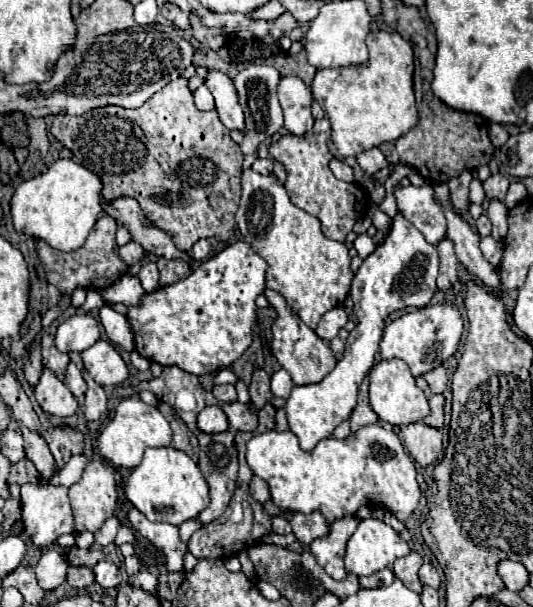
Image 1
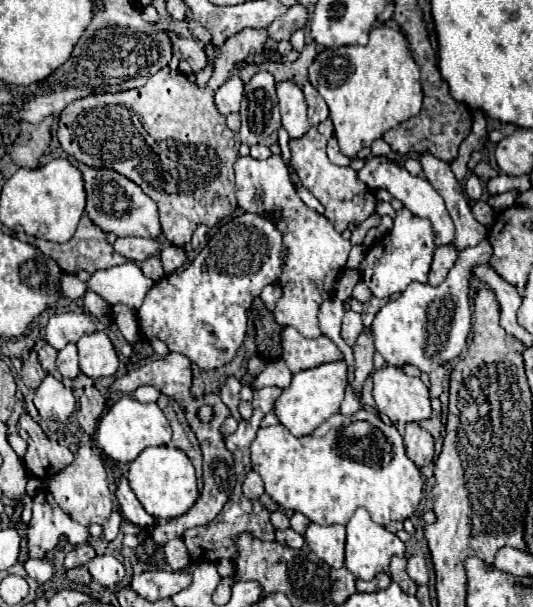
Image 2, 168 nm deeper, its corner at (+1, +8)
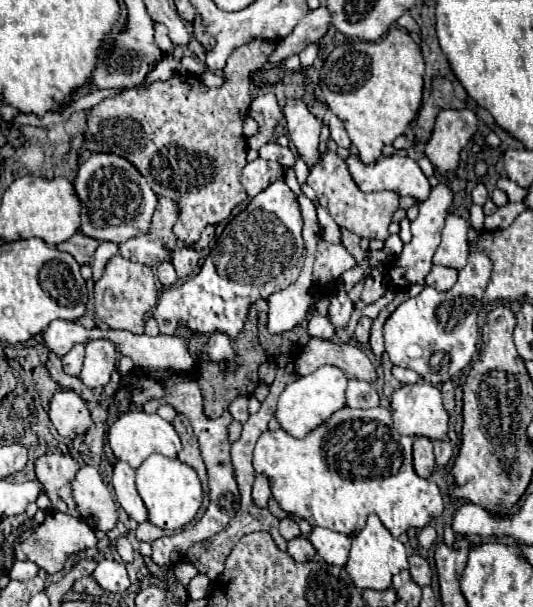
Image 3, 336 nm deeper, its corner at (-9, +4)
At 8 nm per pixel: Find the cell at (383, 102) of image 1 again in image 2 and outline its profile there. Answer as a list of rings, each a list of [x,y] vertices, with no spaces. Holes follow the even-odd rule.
[[[376,26],[370,32],[370,40],[366,46],[342,46],[342,48],[326,48],[322,50],[308,70],[308,78],[312,86],[320,92],[330,108],[330,120],[334,122],[334,132],[340,144],[340,150],[354,158],[364,146],[370,146],[374,140],[382,138],[384,132],[394,128],[396,124],[416,116],[422,108],[422,88],[420,88],[420,70],[408,54],[406,36],[400,30],[392,30],[388,26]]]

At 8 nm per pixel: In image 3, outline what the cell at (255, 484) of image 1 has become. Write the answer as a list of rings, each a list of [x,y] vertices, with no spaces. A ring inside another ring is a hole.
[[[256,476],[256,482],[254,482],[254,490],[252,490],[252,498],[254,498],[254,504],[264,508],[268,504],[268,498],[272,496],[270,492],[270,482],[266,476]]]

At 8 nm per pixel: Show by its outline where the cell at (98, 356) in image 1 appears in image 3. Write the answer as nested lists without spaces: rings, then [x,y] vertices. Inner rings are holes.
[[[90,340],[86,344],[84,368],[80,372],[80,380],[90,386],[106,386],[110,382],[110,374],[116,370],[116,346],[110,340]]]

